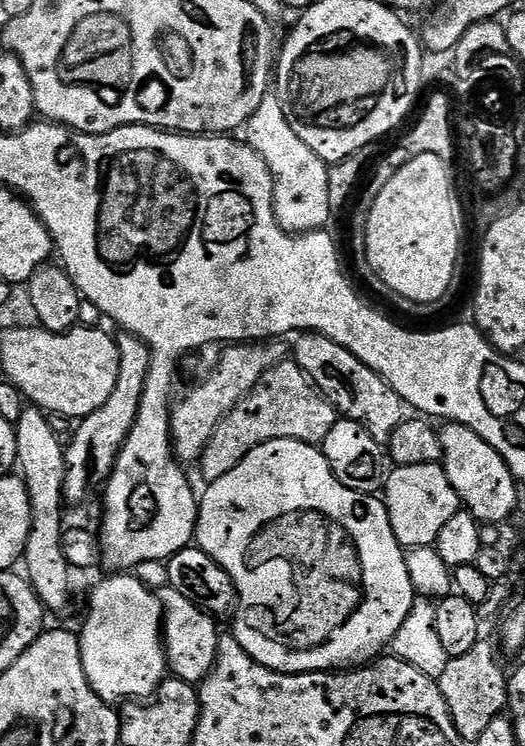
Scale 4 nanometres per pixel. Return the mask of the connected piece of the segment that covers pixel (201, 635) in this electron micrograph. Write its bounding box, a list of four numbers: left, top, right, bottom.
[162,587,222,686]

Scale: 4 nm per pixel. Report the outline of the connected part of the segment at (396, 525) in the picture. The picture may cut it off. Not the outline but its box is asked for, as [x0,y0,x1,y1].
[382,464,462,550]

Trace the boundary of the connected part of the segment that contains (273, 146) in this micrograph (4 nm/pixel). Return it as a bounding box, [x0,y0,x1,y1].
[244,90,332,234]

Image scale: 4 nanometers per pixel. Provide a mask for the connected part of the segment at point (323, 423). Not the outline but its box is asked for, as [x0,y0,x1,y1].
[198,359,337,482]

